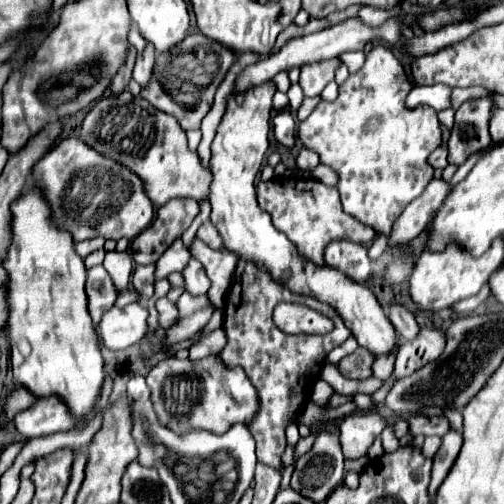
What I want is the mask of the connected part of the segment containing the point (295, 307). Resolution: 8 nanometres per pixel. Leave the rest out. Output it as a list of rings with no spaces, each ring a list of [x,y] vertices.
[[[279,303],[273,321],[283,333],[291,335],[329,333],[333,329],[331,319],[299,303]]]

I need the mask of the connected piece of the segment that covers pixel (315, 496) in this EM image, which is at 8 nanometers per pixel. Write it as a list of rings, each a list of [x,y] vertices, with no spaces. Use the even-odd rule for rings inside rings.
[[[327,427],[319,429],[319,435],[315,437],[315,443],[311,447],[311,451],[307,451],[305,455],[301,455],[295,463],[295,471],[291,475],[291,489],[299,491],[303,497],[313,499],[315,503],[325,501],[331,491],[335,491],[337,485],[341,485],[343,477],[345,477],[345,465],[343,465],[343,451],[341,451],[341,443],[339,437],[329,433]]]

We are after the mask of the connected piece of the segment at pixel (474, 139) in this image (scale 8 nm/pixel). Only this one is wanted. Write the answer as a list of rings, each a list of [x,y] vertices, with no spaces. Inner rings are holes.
[[[473,99],[473,101],[465,101],[457,113],[455,113],[455,125],[451,131],[451,139],[449,139],[449,163],[453,165],[463,165],[473,153],[479,153],[483,149],[487,149],[491,145],[491,137],[489,137],[489,117],[491,117],[491,109],[493,109],[493,101],[491,99]]]

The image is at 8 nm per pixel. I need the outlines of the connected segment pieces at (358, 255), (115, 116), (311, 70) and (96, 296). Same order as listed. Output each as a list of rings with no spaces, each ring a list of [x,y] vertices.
[[[331,241],[325,249],[325,263],[343,271],[347,277],[355,281],[367,281],[377,273],[383,275],[391,265],[391,251],[385,251],[379,261],[373,261],[367,253],[367,247],[351,241]]]
[[[129,89],[93,105],[81,123],[77,139],[83,139],[83,143],[103,157],[115,159],[123,167],[135,171],[143,179],[147,197],[157,207],[173,197],[193,197],[199,201],[209,193],[211,173],[201,165],[197,153],[189,151],[187,135],[177,119],[151,107],[147,99],[131,95]]]
[[[327,59],[319,63],[307,63],[301,67],[301,79],[299,85],[305,93],[305,97],[319,97],[321,91],[329,81],[333,81],[335,67],[339,65],[339,59]]]
[[[103,265],[91,267],[87,271],[87,297],[89,297],[89,315],[97,325],[101,315],[115,307],[119,289],[115,287],[111,275],[105,271]]]

